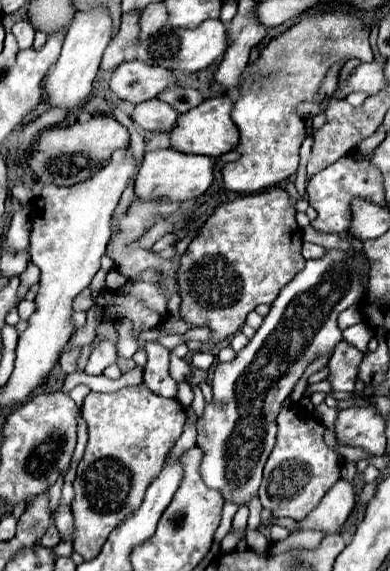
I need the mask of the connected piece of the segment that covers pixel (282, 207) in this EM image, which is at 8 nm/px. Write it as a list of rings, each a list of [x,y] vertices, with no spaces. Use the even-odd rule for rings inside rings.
[[[270,187],[268,193],[216,207],[192,239],[176,271],[182,297],[180,319],[192,327],[208,327],[212,335],[206,343],[216,345],[230,339],[256,305],[270,305],[280,289],[304,269],[302,229],[294,215],[288,193],[282,187]]]

